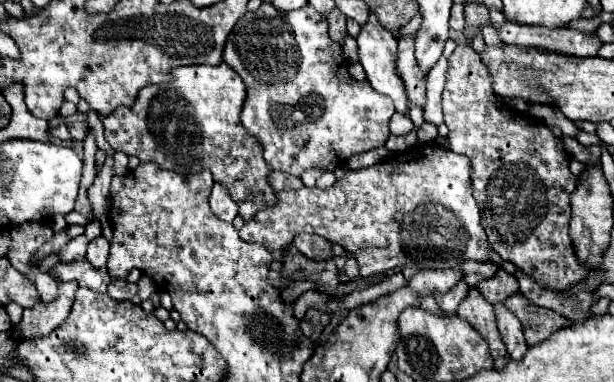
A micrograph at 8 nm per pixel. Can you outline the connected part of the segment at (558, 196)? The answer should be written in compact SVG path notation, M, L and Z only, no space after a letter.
M456 46L454 54L448 58L446 84L442 92L444 122L450 130L450 150L464 154L472 162L472 190L474 200L480 206L482 228L488 236L492 250L500 254L502 260L512 262L516 268L532 276L538 284L564 290L586 278L588 270L582 268L574 254L568 234L570 222L570 194L576 188L576 176L568 170L570 156L558 148L562 142L550 128L526 112L512 108L498 108L498 98L492 90L492 80L482 58L472 50L472 46Z

